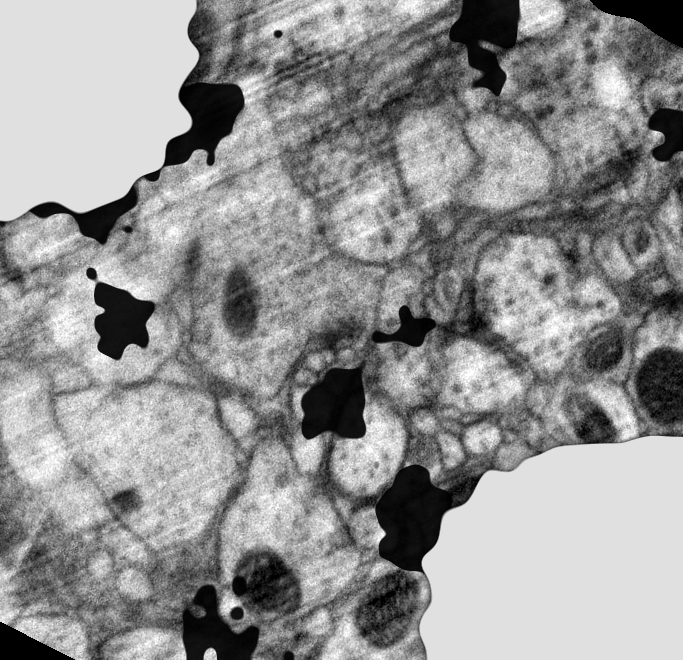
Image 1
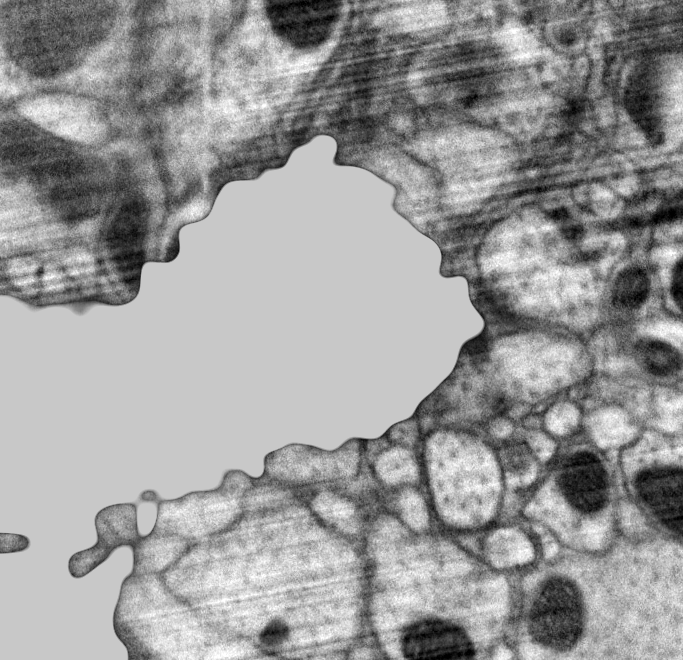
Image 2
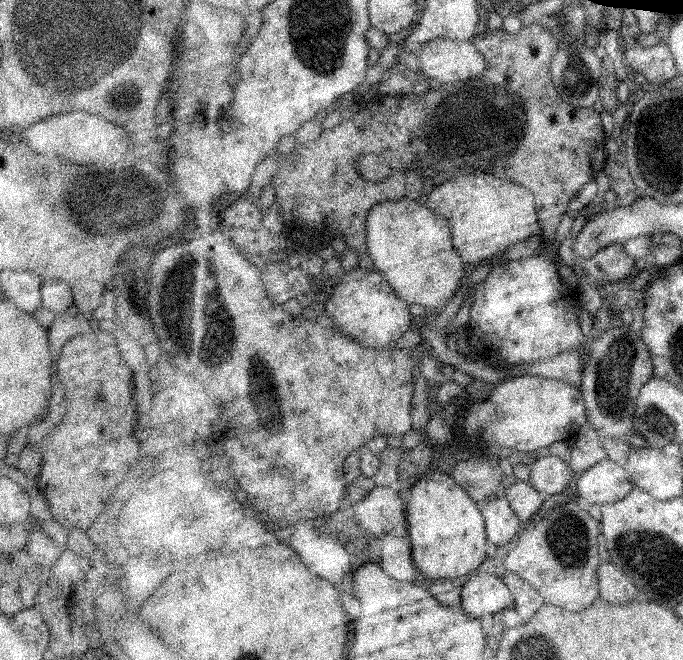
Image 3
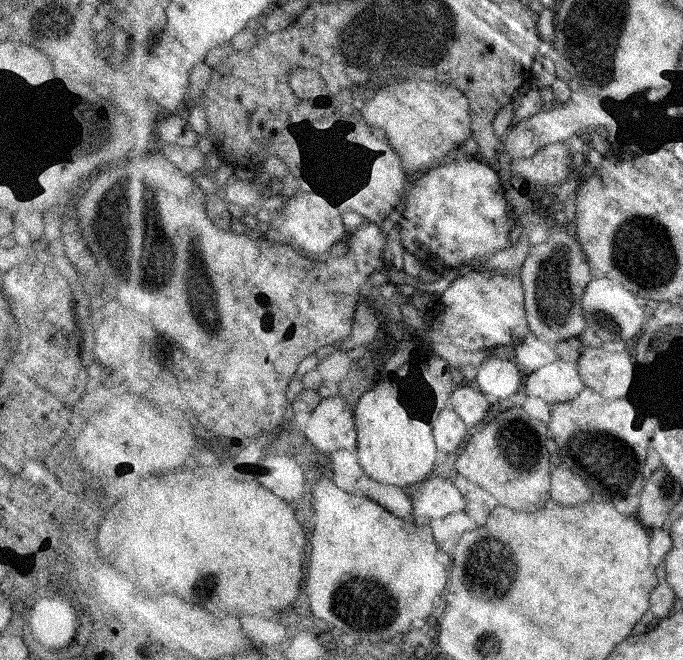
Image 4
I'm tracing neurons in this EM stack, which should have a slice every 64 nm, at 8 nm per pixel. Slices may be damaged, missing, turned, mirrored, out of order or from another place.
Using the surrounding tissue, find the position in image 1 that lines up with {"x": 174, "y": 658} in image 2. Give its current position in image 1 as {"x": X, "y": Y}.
{"x": 28, "y": 477}

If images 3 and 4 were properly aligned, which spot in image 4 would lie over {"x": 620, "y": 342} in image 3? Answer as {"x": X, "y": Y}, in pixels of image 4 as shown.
{"x": 558, "y": 241}

